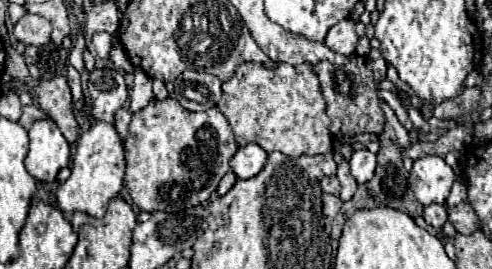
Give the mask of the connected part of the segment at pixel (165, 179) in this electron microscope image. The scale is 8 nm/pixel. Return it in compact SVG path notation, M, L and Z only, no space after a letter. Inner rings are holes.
M154 97L144 109L134 113L124 145L124 183L132 201L140 207L140 211L148 213L178 213L204 205L230 169L228 161L238 149L230 123L226 123L226 115L222 115L218 107L204 113L192 113L186 111L174 97L164 101Z

